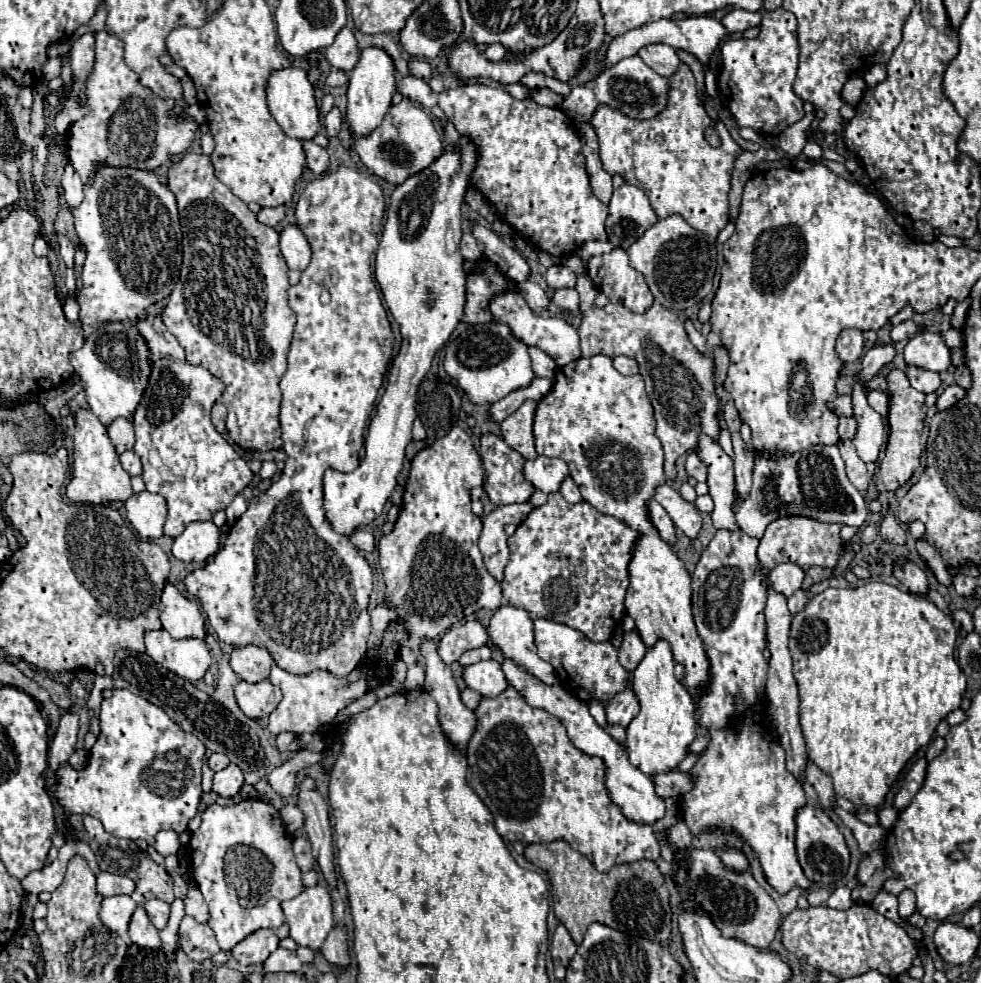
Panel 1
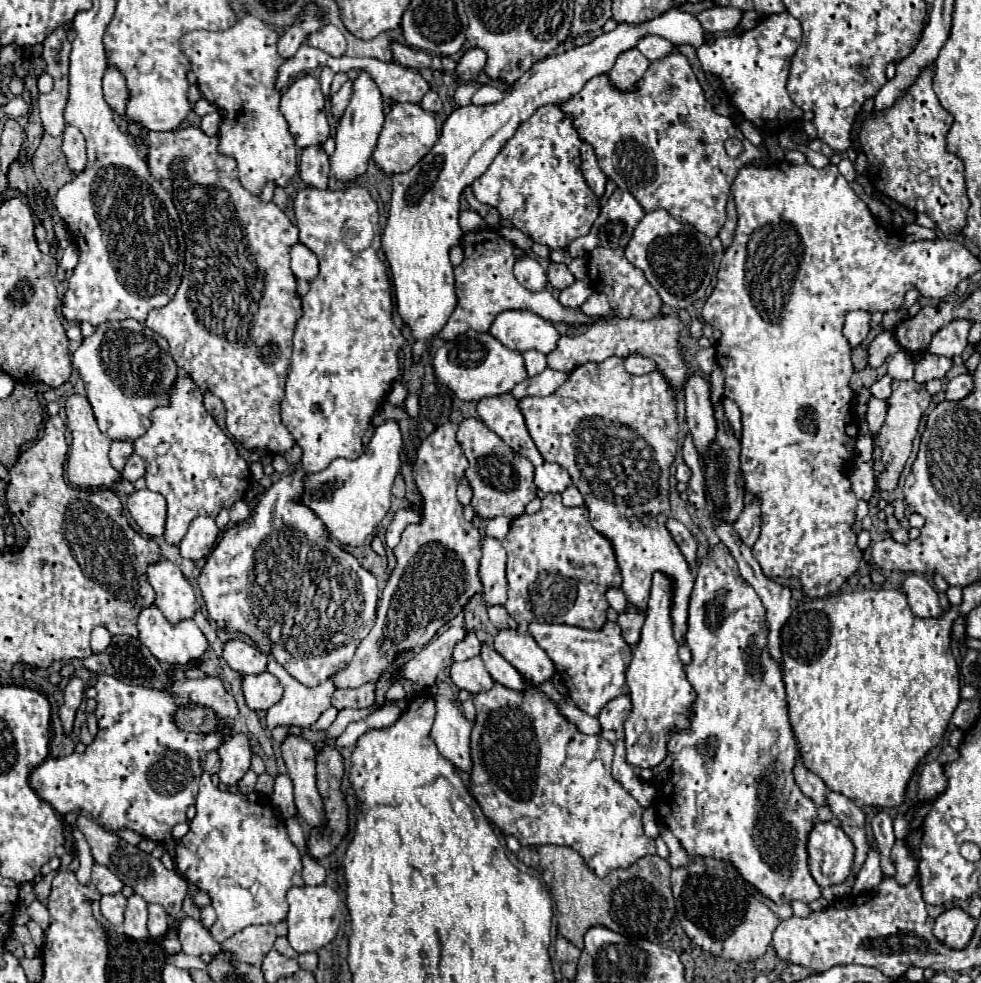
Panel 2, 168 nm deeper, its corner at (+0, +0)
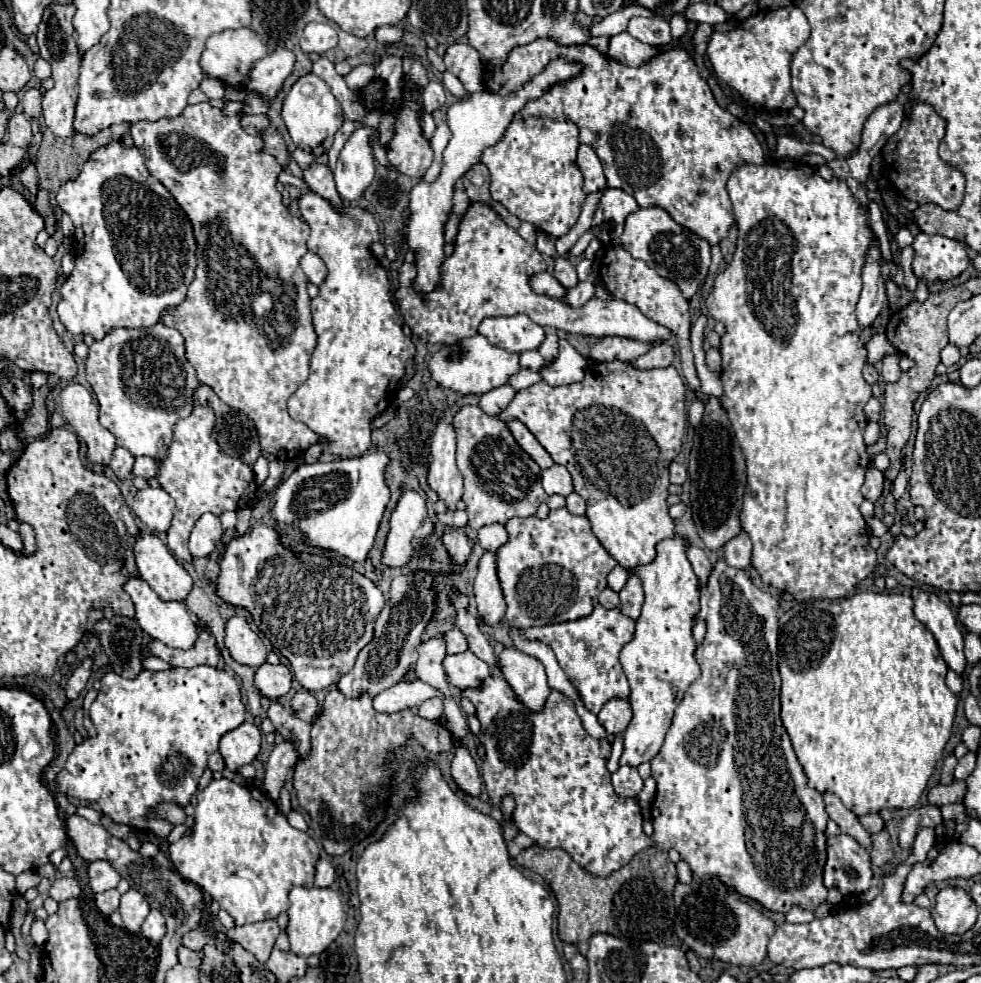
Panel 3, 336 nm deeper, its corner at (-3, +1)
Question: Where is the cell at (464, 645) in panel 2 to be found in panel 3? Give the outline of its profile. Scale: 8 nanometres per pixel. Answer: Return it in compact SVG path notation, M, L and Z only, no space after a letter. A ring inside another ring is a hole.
M453 627L451 631L447 631L443 637L445 637L445 641L447 641L447 653L449 653L449 655L465 653L465 651L469 649L465 635L461 635L461 631L459 631L457 627Z

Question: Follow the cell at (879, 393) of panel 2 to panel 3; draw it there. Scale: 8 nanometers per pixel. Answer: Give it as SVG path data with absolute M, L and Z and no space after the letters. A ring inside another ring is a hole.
M889 355L889 357L883 359L881 375L883 375L883 381L885 381L885 383L897 383L897 379L901 377L899 363L897 363L897 355Z

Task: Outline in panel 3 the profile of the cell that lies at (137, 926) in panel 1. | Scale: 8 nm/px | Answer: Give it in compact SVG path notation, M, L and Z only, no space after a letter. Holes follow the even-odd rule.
M129 889L123 897L121 897L121 905L119 905L119 913L123 917L123 923L125 927L131 931L131 933L139 933L141 931L141 923L147 919L149 915L149 903L147 899L135 891L135 889Z

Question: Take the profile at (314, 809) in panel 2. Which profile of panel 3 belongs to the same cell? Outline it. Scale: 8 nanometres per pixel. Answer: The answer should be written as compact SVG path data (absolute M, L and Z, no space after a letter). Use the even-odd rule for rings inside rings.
M273 701L267 715L269 715L271 723L275 725L275 731L281 733L285 741L291 741L295 745L297 759L305 759L305 755L309 755L309 747L311 747L311 739L309 739L311 725L297 719L291 711L287 711L277 701Z

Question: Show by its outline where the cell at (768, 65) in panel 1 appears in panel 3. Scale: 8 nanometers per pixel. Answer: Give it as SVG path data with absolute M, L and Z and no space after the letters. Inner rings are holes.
M797 5L775 11L761 11L727 33L713 33L707 45L707 57L721 81L741 93L745 101L769 111L789 111L797 107L791 91L789 65L793 53L807 41L809 23Z

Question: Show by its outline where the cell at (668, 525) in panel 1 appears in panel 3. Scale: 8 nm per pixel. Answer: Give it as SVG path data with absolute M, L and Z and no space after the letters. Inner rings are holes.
M689 545L689 547L687 547L687 559L689 559L689 563L691 563L695 575L699 577L699 581L705 583L707 577L709 577L709 571L711 571L711 561L707 559L705 551L703 551L701 547Z

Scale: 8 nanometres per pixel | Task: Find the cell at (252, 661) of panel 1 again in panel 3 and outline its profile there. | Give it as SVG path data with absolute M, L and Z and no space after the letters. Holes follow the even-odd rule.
M231 617L227 621L227 637L225 647L229 649L231 657L253 669L261 667L267 661L267 649L257 633L253 633L243 617Z

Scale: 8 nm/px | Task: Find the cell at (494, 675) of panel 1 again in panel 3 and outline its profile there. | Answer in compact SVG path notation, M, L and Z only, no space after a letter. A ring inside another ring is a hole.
M465 651L459 655L447 655L443 661L443 667L449 683L459 687L461 691L469 687L479 687L491 675L489 665L481 661L477 655L473 655L471 651Z

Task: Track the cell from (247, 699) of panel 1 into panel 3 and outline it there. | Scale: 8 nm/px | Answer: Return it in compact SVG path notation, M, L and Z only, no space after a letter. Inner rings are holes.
M263 663L257 671L255 671L255 689L259 691L259 695L277 701L279 697L287 695L291 689L291 671L285 665L271 665L271 663Z

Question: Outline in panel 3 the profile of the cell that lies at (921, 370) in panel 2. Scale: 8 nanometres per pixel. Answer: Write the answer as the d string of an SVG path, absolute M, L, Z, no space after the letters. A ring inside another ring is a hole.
M947 345L943 351L941 351L941 363L947 365L947 367L953 367L957 361L959 361L959 349L953 347L953 345Z

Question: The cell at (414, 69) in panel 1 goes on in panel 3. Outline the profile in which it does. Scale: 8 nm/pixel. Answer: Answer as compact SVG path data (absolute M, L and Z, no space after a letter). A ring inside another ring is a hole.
M395 25L379 27L379 29L375 31L375 41L377 41L377 43L381 43L381 45L397 43L397 41L401 41L401 37L403 37L403 31L401 31L399 27L395 27Z

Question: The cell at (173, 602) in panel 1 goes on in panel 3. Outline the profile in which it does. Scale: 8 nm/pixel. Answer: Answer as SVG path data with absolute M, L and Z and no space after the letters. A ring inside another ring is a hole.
M141 533L135 543L135 561L141 577L161 599L185 603L193 589L193 579L159 537Z

